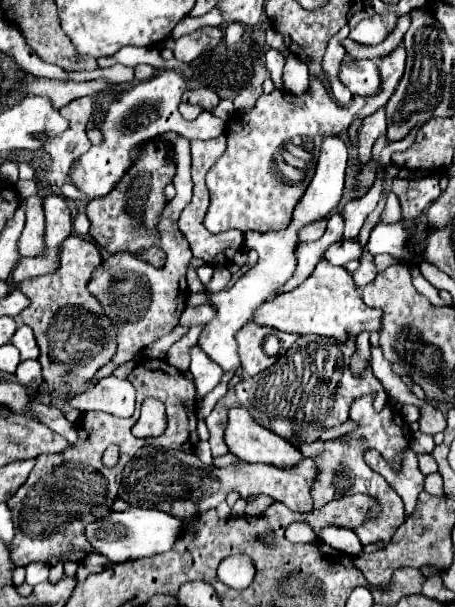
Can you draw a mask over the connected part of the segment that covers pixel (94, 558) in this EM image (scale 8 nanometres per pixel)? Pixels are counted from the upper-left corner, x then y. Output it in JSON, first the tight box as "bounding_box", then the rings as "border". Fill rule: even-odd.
{"bounding_box":[76,553,108,581],"border":[[[93,553],[88,555],[83,562],[80,562],[76,577],[78,581],[84,581],[90,574],[103,571],[106,568],[108,559],[100,554]]]}

